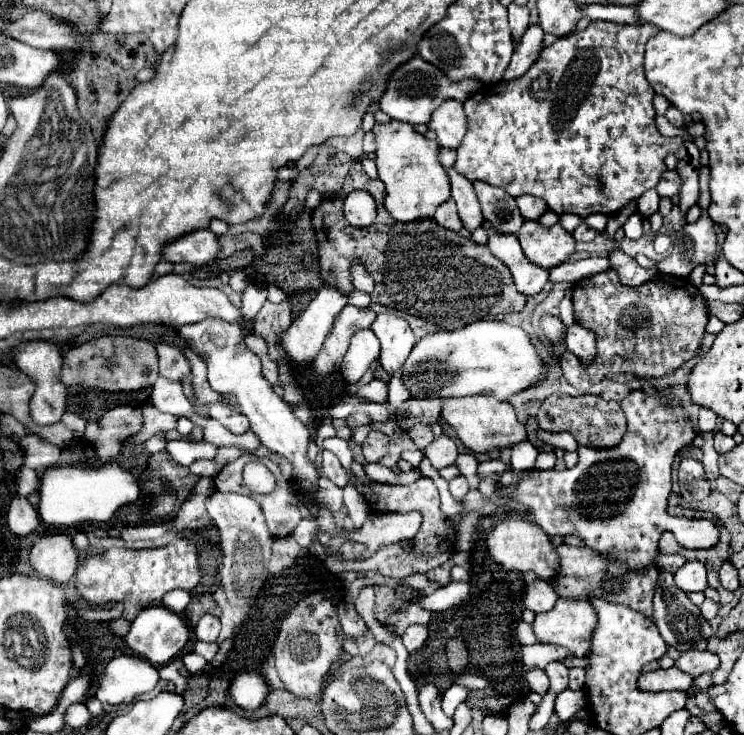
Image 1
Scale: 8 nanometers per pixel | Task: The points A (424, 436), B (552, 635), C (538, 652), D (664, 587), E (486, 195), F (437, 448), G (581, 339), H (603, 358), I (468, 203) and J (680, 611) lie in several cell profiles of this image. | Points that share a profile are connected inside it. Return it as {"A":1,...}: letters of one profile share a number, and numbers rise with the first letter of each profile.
{"A":1,"B":2,"C":3,"D":4,"E":5,"F":6,"G":7,"H":8,"I":9,"J":4}

